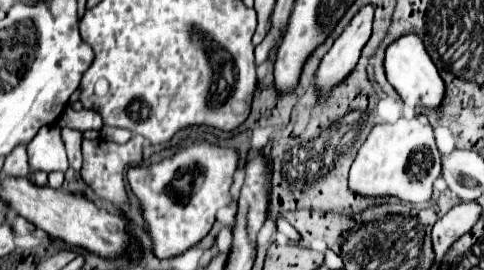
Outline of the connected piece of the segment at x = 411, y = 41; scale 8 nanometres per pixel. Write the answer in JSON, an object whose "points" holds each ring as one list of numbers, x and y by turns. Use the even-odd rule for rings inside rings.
{"points":[[406,35,406,37,400,37,396,43,392,43,386,51,384,69,386,69,388,81,392,83,392,87,398,91,398,95,408,107,430,109,430,111,436,111,442,107,446,87,418,35]]}

